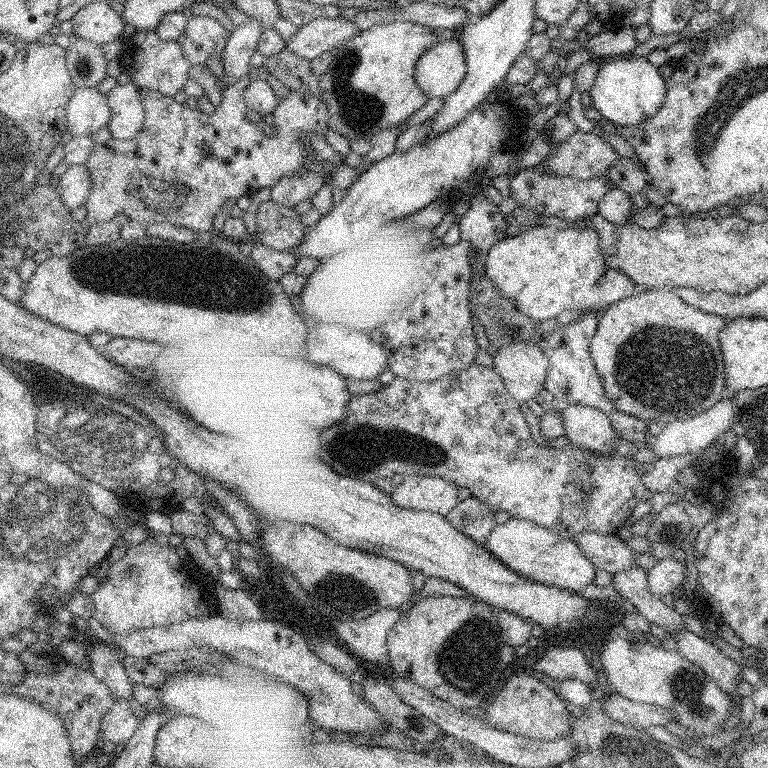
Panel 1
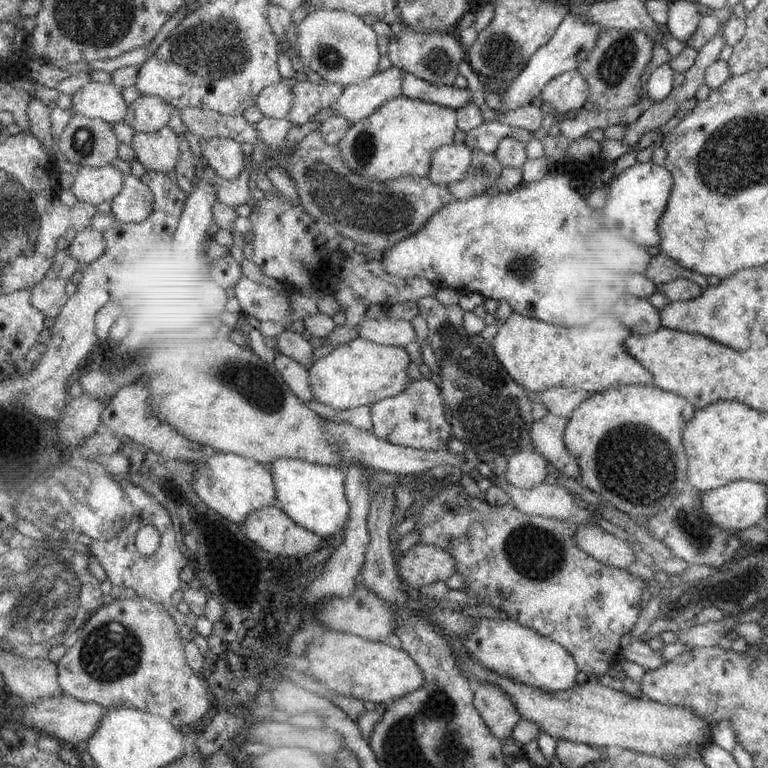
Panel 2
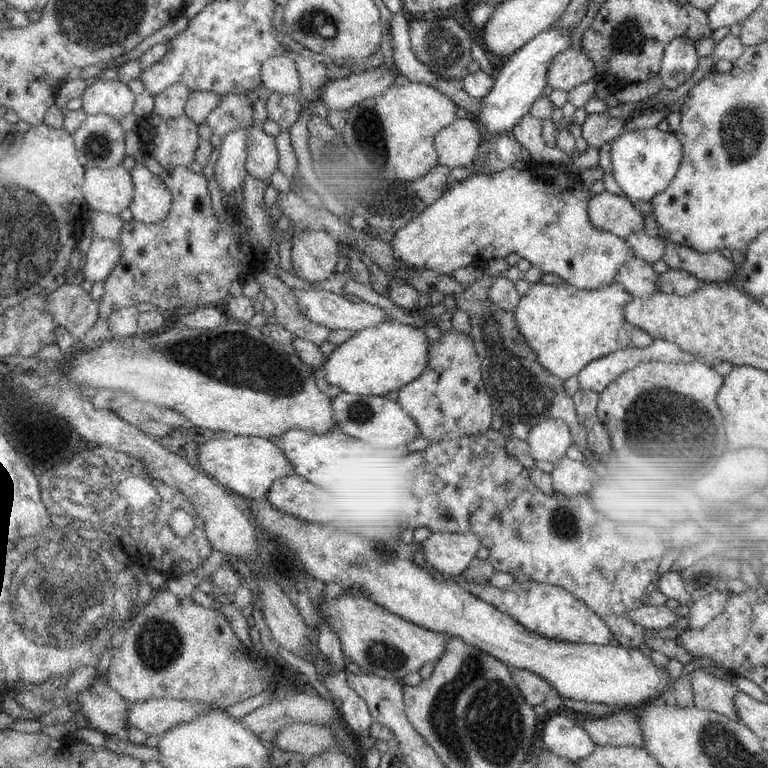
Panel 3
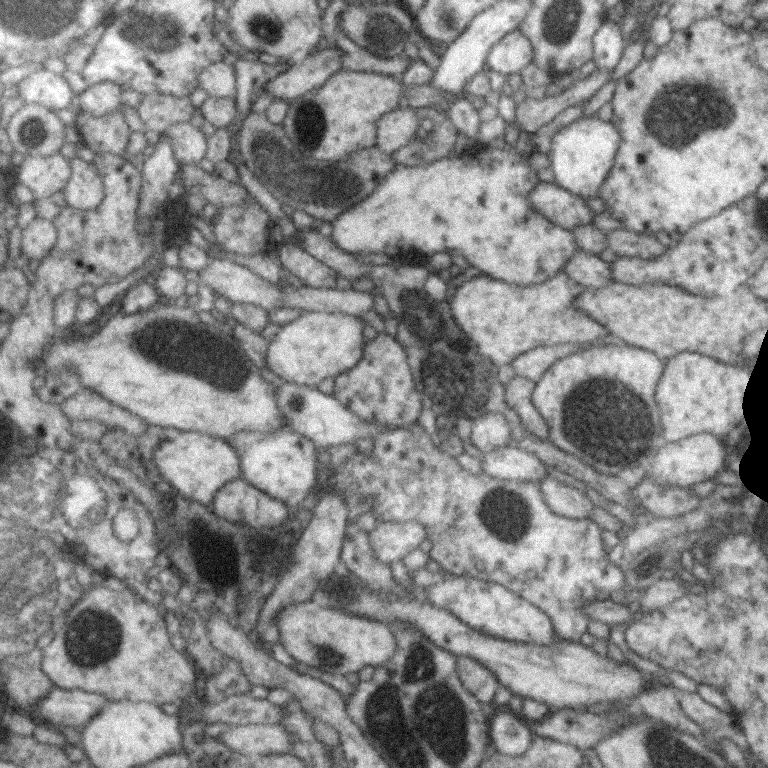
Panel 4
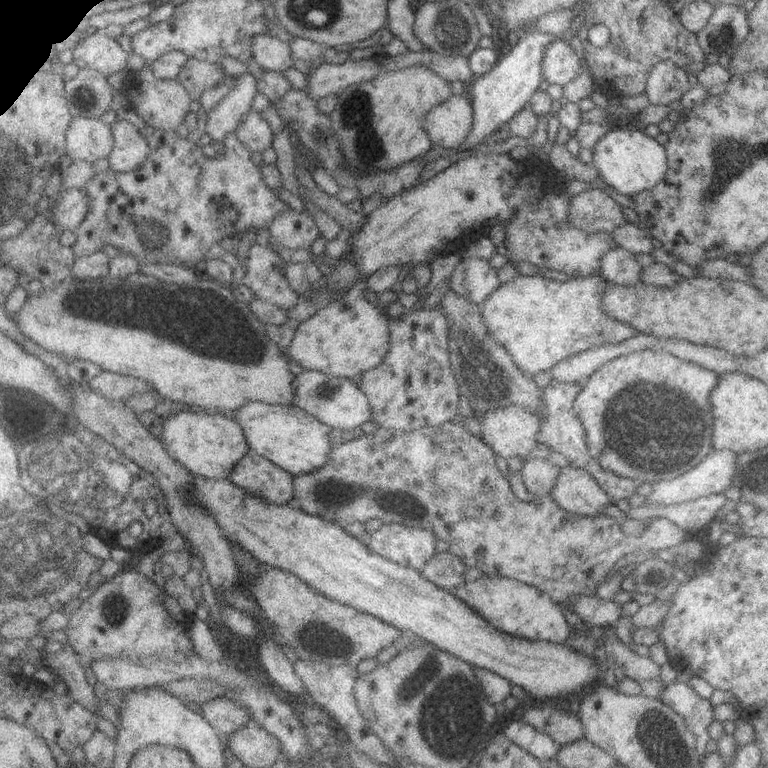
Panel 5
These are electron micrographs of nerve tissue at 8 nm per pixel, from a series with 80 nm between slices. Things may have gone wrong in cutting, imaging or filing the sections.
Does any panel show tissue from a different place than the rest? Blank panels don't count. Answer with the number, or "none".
none

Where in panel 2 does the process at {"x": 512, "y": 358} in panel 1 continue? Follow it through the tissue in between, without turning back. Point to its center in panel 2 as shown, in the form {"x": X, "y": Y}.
{"x": 528, "y": 469}

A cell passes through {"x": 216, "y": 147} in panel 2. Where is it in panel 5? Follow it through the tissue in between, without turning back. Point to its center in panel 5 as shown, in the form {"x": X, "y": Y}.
{"x": 255, "y": 132}

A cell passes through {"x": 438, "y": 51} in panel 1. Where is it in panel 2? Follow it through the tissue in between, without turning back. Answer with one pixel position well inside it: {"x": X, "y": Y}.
{"x": 451, "y": 163}

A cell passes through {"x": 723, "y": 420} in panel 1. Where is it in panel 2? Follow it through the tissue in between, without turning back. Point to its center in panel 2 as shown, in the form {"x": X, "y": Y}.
{"x": 738, "y": 506}

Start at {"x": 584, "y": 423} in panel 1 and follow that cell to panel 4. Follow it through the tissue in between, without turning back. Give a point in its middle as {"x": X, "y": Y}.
{"x": 570, "y": 502}

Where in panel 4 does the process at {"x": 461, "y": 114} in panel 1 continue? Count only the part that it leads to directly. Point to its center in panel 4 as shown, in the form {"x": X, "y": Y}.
{"x": 468, "y": 56}

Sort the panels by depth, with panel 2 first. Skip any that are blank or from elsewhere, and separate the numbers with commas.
2, 4, 3, 5, 1

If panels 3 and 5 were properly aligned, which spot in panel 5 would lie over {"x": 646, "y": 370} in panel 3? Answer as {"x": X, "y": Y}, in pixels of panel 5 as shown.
{"x": 632, "y": 364}

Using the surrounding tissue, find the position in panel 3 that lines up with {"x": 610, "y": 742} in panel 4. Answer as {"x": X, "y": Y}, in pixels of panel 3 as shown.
{"x": 672, "y": 744}

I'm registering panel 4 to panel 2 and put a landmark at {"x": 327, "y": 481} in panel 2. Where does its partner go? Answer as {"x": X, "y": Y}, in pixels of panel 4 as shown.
{"x": 297, "y": 455}

